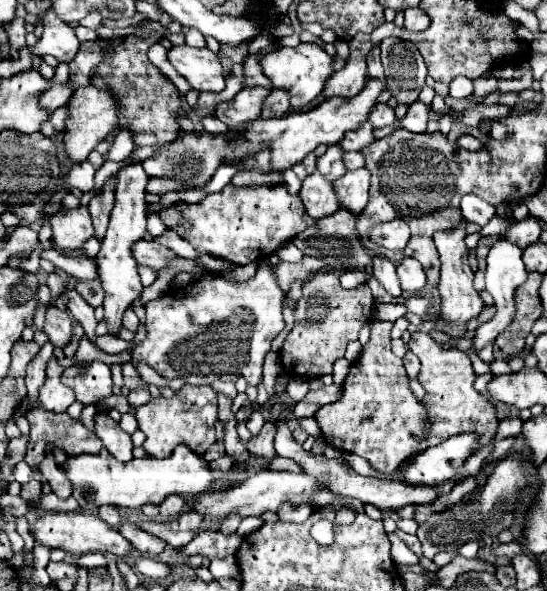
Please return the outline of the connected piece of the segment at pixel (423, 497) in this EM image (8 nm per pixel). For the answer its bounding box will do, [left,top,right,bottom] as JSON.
[270,404,438,510]

